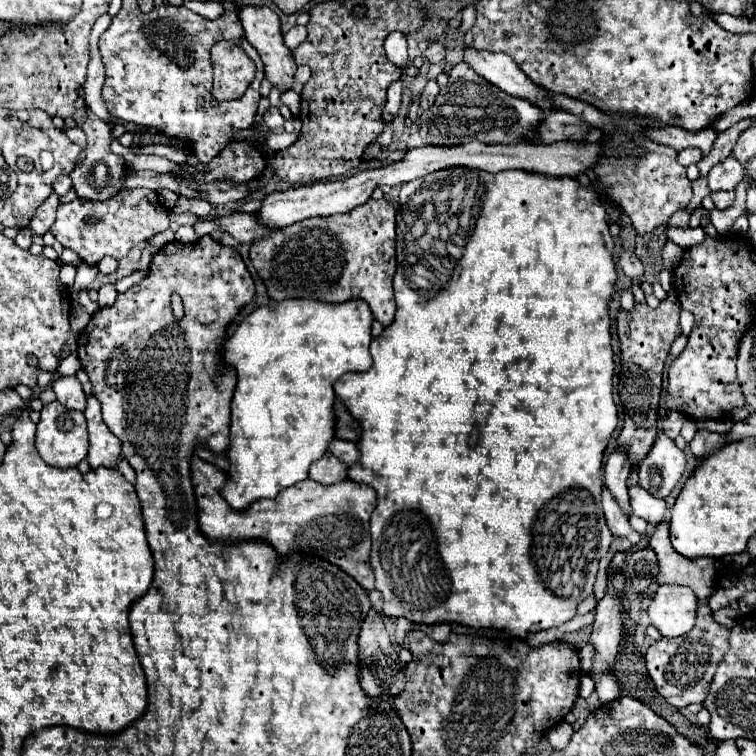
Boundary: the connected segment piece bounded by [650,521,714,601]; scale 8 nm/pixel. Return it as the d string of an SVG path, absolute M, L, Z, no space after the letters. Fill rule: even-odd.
M662 521L656 525L656 531L650 537L650 547L654 549L660 573L656 585L684 585L694 591L700 601L706 601L714 591L714 559L684 559L670 545L668 523Z

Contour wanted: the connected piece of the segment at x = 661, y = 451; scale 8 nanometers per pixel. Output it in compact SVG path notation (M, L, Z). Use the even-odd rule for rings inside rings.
M660 433L648 451L648 455L638 463L636 471L640 477L640 487L656 497L668 497L686 469L684 451L676 443Z

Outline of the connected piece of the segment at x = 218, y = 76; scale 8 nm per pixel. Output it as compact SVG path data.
M220 41L212 47L214 65L214 99L231 101L244 95L256 75L256 65L242 47Z

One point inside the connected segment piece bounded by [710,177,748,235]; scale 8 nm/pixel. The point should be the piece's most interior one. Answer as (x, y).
(722, 220)

